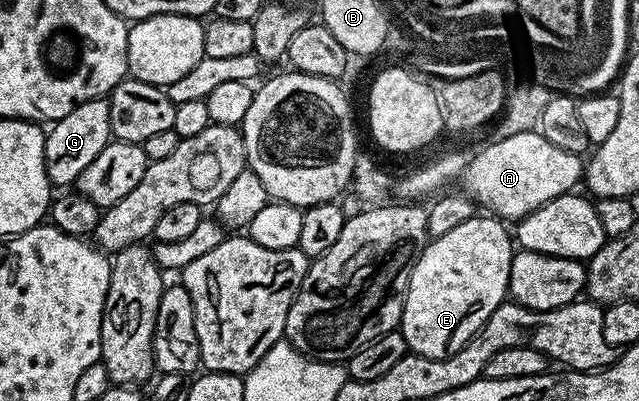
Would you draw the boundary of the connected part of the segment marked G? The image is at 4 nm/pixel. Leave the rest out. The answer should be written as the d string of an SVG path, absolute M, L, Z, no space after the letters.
M107 98L91 99L66 113L66 117L55 120L47 128L44 136L44 160L46 173L50 177L53 188L68 189L76 182L76 178L102 153L102 149L112 139L110 129L110 105Z

